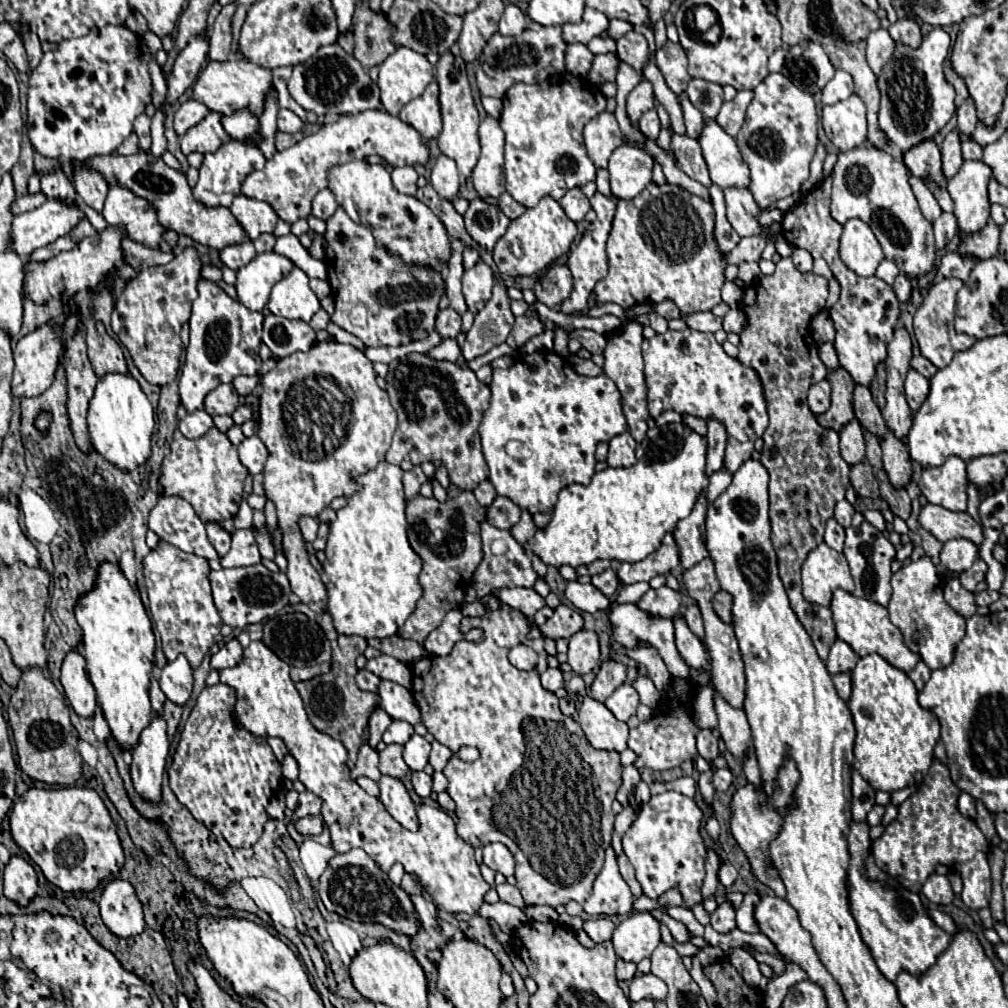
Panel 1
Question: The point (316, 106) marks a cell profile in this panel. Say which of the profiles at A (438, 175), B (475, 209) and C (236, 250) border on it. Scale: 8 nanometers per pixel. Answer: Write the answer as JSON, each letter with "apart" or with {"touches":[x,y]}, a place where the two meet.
{"A":"apart","B":"apart","C":"apart"}

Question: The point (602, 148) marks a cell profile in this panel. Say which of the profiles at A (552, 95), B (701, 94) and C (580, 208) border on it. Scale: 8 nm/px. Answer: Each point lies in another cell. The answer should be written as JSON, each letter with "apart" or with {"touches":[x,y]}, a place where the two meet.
{"A":{"touches":[584,142]},"B":"apart","C":"apart"}

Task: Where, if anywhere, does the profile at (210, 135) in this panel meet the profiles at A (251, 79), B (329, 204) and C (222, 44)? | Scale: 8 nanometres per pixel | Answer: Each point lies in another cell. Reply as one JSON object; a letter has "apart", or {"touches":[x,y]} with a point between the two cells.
{"A":{"touches":[216,111]},"B":"apart","C":"apart"}

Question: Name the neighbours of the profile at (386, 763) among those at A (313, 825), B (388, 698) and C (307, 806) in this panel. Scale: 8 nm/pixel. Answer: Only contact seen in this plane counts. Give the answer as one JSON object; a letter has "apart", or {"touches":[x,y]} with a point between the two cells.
{"A":"apart","B":"apart","C":"apart"}

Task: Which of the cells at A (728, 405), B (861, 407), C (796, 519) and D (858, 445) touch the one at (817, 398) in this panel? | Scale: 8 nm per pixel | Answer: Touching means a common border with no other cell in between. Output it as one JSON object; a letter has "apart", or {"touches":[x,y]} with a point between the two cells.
{"A":"apart","B":"apart","C":{"touches":[807,395]},"D":"apart"}

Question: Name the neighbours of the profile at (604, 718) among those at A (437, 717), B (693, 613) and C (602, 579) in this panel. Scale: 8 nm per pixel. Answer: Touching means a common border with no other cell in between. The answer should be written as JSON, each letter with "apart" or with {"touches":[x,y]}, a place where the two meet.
{"A":{"touches":[590,743]},"B":"apart","C":"apart"}

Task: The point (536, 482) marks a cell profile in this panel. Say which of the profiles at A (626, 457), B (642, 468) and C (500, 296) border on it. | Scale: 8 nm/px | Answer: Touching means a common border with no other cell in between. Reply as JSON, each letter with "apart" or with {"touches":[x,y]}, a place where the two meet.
{"A":{"touches":[617,435]},"B":{"touches":[569,485]},"C":"apart"}

